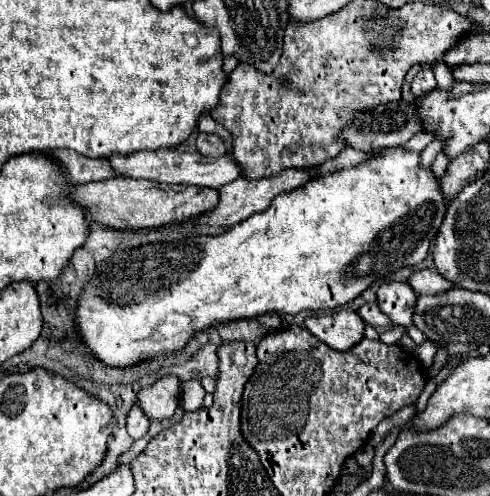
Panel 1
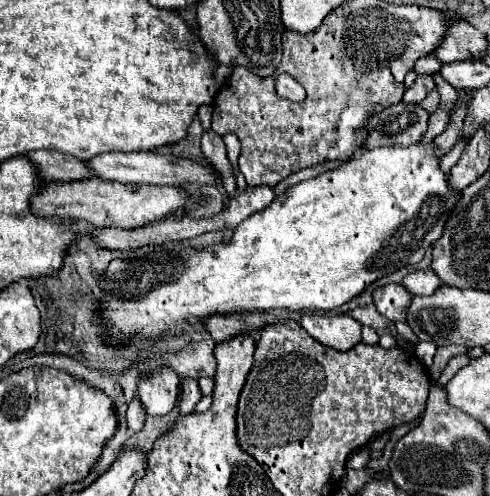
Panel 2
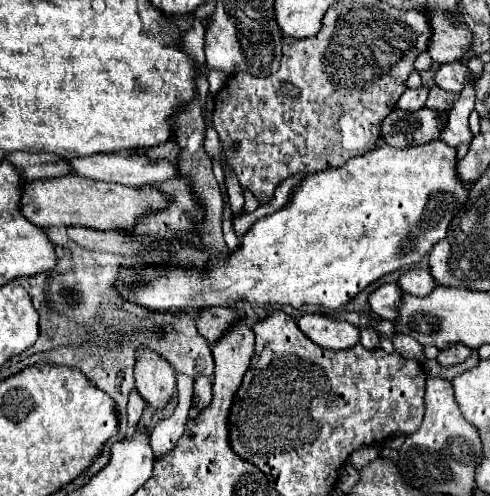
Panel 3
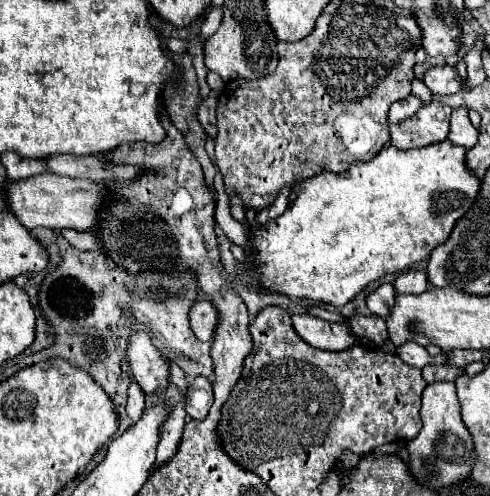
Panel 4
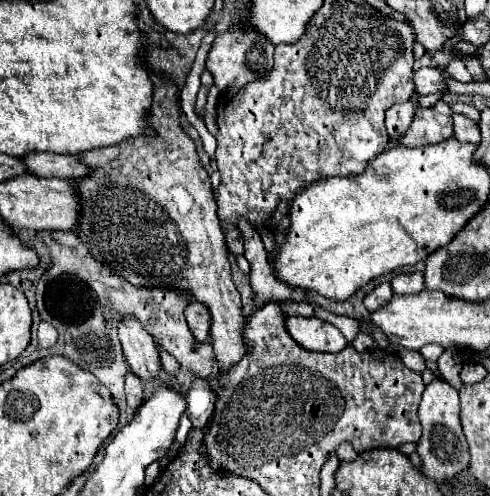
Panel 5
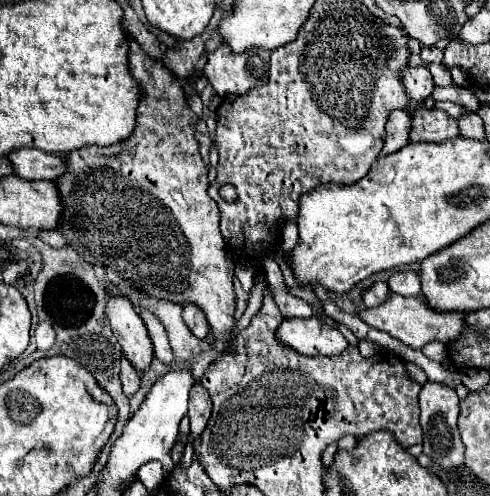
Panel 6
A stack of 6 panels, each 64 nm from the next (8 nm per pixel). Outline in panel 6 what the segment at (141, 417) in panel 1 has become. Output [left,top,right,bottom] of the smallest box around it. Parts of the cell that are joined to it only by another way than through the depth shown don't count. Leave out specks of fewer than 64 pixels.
[120,356,140,396]

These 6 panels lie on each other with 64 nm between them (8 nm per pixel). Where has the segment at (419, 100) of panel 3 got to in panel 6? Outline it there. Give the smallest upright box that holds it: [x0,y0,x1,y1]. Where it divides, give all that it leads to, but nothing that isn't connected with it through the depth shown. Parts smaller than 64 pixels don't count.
[380,110,412,156]

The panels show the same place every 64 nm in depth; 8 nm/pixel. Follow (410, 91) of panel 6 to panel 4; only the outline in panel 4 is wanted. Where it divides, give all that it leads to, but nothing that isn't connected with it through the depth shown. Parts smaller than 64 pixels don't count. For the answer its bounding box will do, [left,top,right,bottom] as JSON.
[422,66,460,94]

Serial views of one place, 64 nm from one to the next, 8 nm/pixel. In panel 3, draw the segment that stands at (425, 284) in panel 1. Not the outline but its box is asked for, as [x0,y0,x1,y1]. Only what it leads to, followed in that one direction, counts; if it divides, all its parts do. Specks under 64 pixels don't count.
[398,270,436,296]

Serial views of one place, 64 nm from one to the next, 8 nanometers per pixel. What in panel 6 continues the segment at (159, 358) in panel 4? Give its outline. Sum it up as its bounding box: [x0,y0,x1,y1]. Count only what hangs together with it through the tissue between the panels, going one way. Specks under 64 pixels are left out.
[106,294,152,370]

